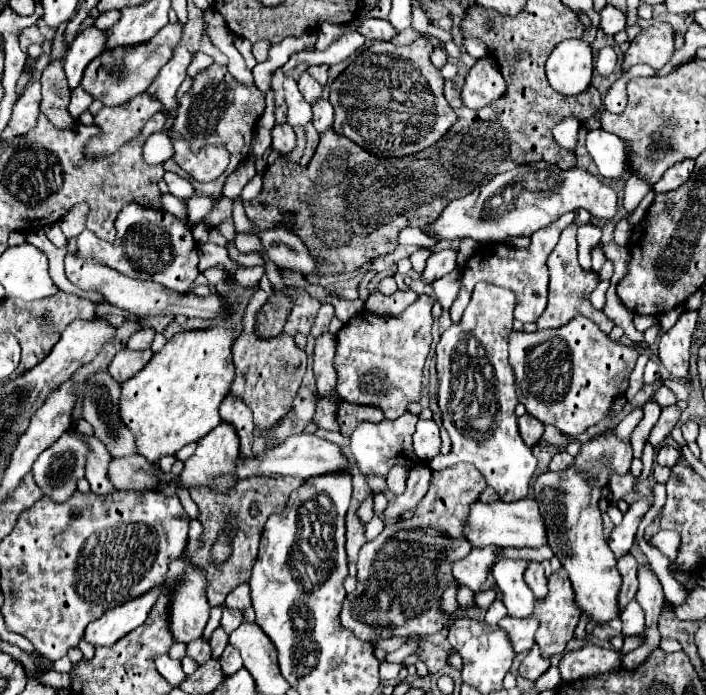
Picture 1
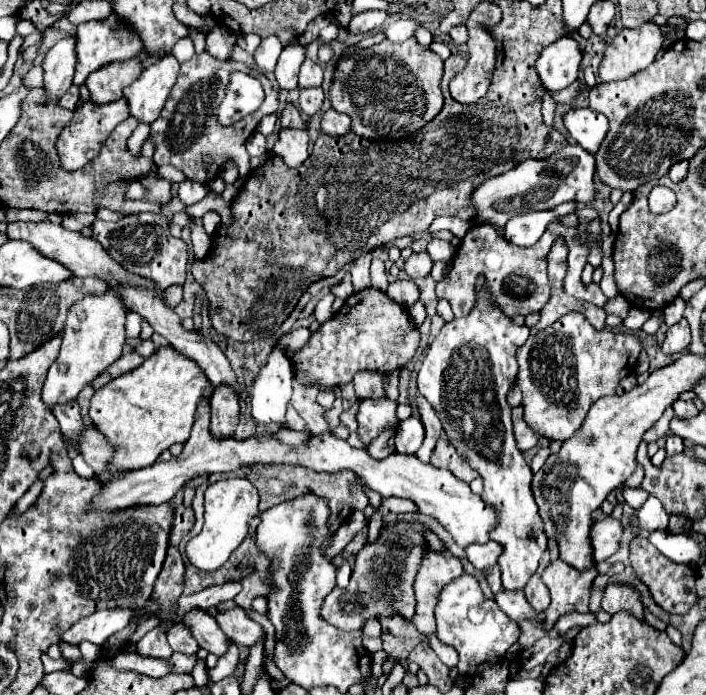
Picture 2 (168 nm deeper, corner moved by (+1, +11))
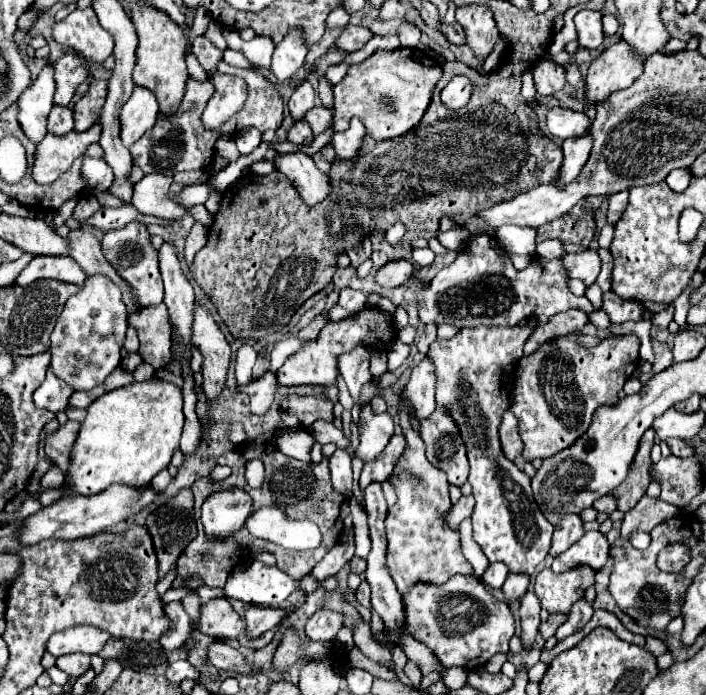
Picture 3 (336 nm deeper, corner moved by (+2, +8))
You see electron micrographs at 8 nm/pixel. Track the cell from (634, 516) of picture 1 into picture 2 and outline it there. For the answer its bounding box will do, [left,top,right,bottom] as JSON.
[591,517,623,561]

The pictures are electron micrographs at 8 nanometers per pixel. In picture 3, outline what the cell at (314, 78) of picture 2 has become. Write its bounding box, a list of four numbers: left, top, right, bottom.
[288,80,316,120]

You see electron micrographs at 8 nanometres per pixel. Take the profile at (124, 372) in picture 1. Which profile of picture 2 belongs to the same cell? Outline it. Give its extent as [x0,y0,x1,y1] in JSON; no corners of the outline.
[91,351,143,389]

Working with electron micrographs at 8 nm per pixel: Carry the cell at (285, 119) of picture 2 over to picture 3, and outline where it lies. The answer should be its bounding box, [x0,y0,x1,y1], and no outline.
[288,120,314,144]

